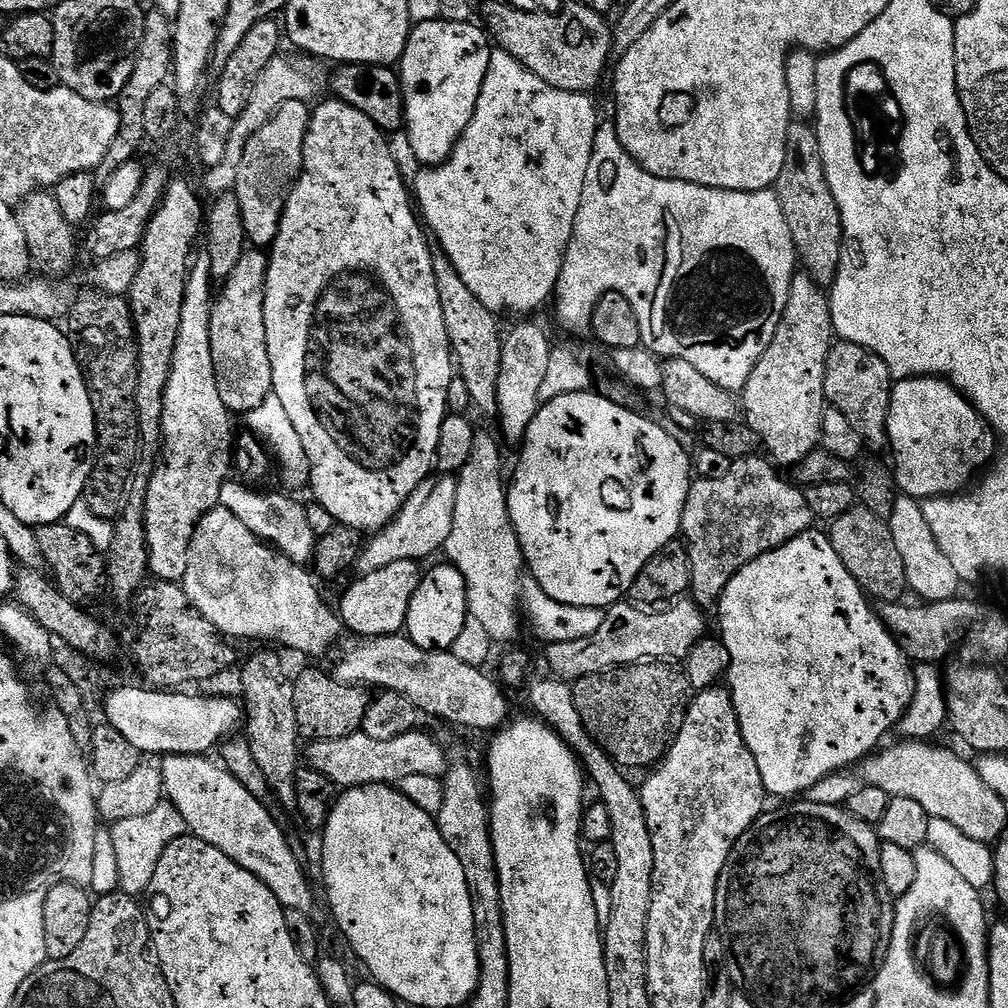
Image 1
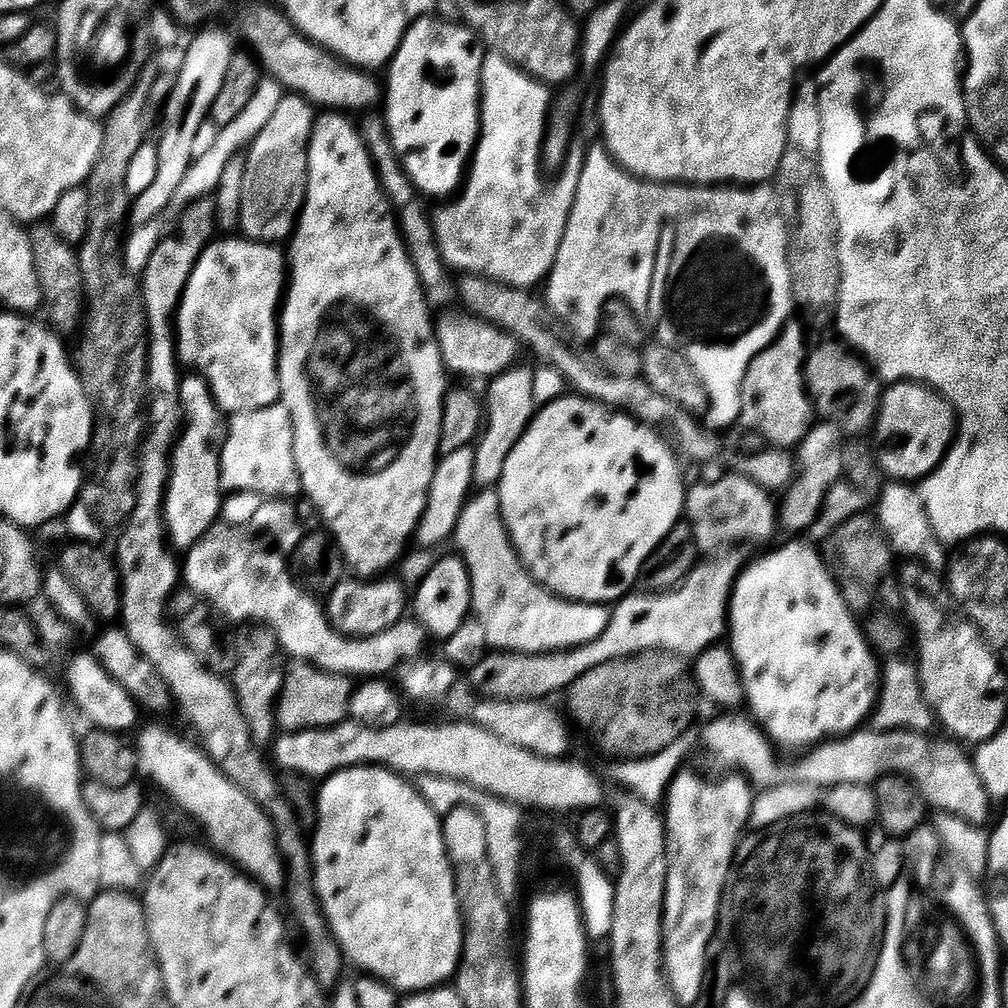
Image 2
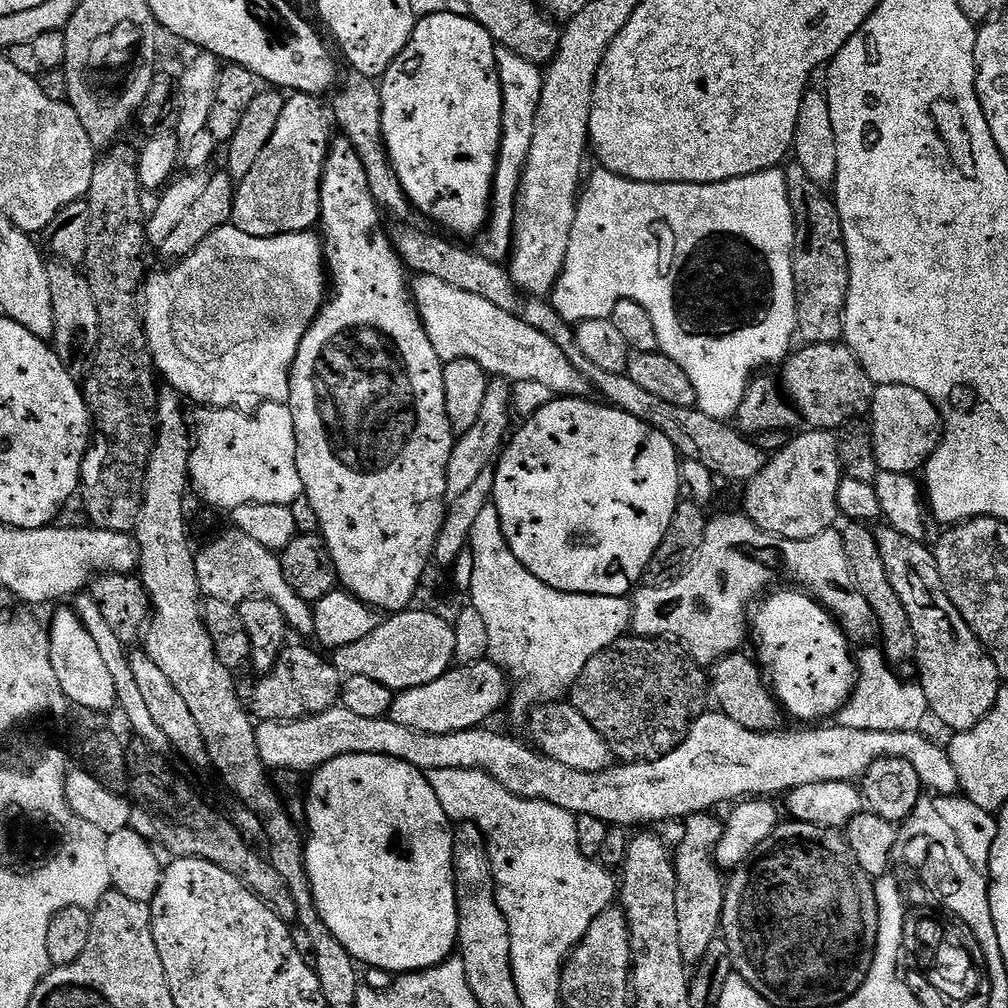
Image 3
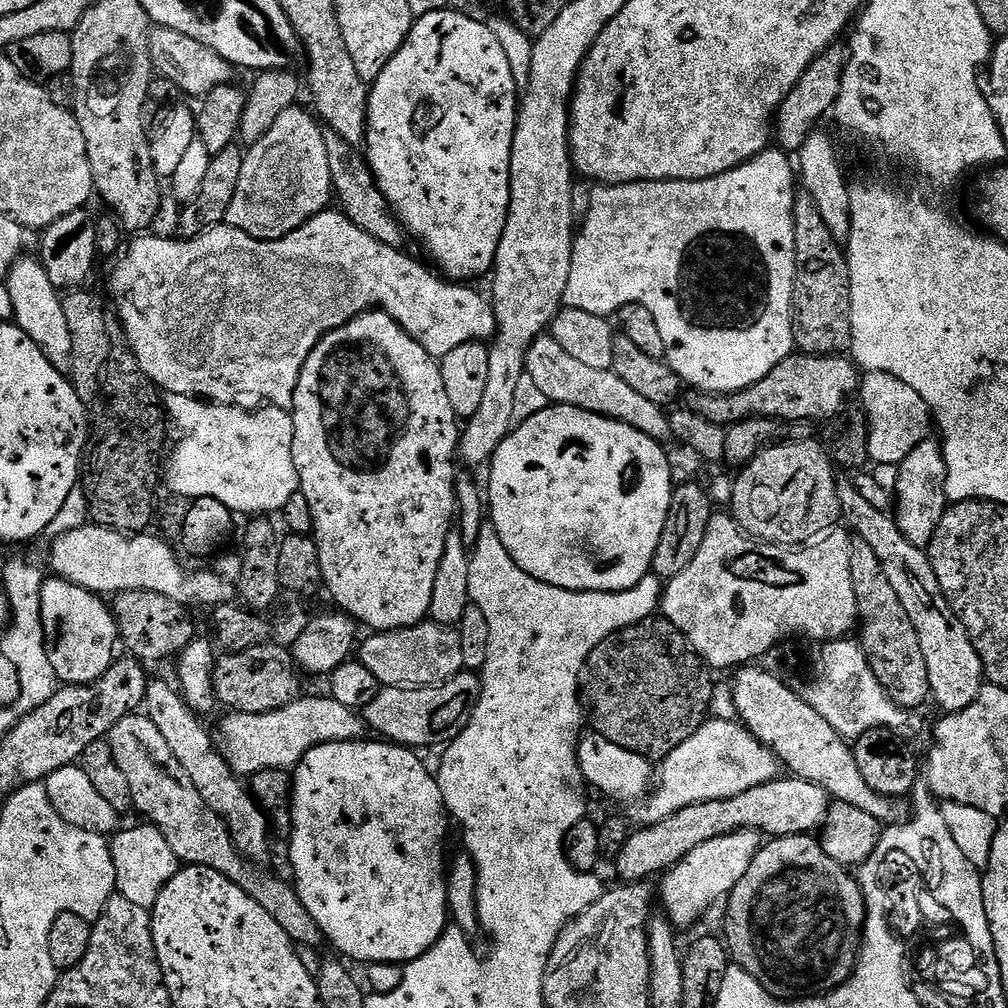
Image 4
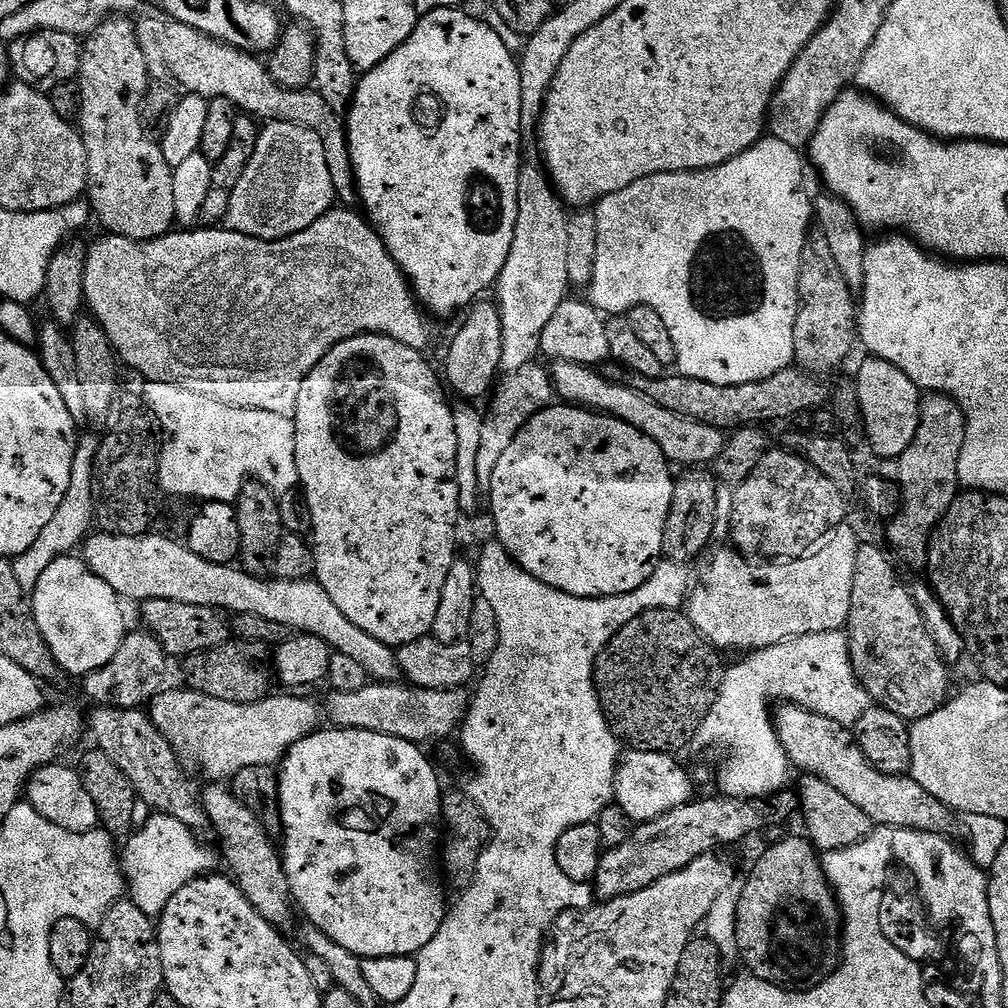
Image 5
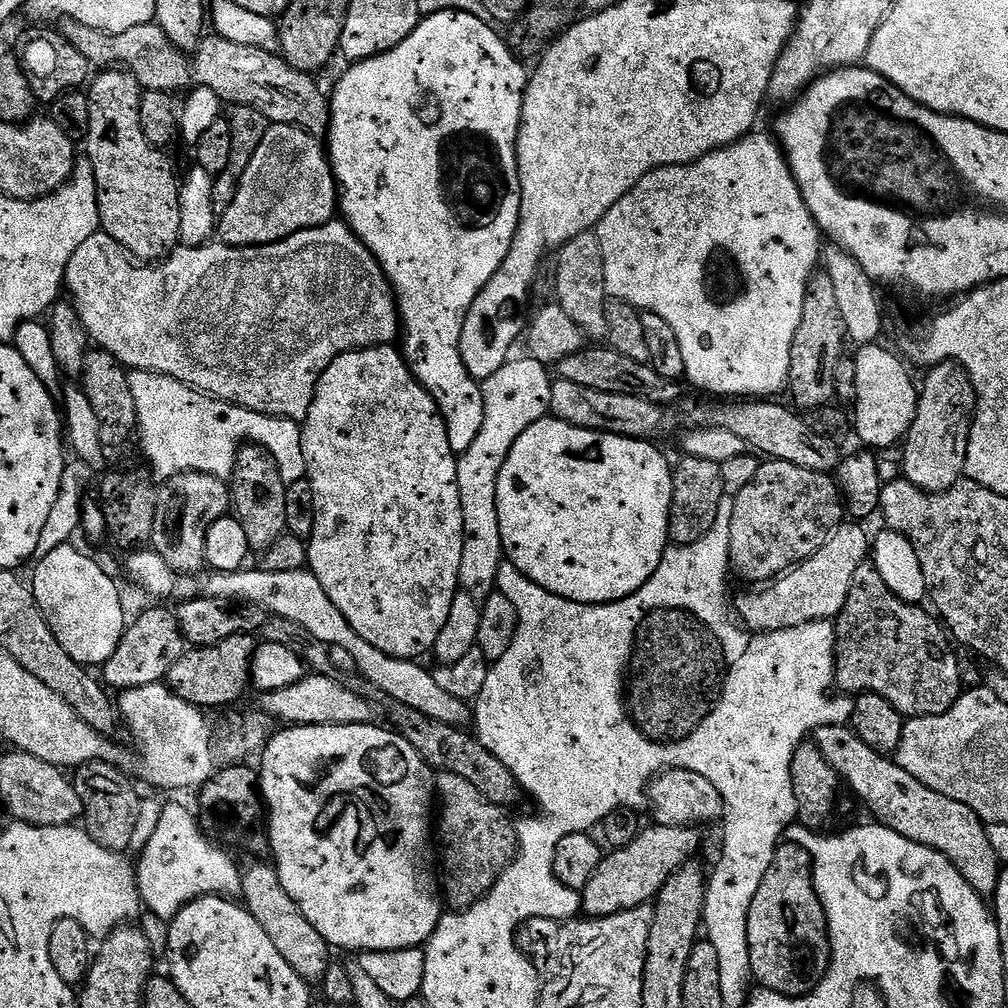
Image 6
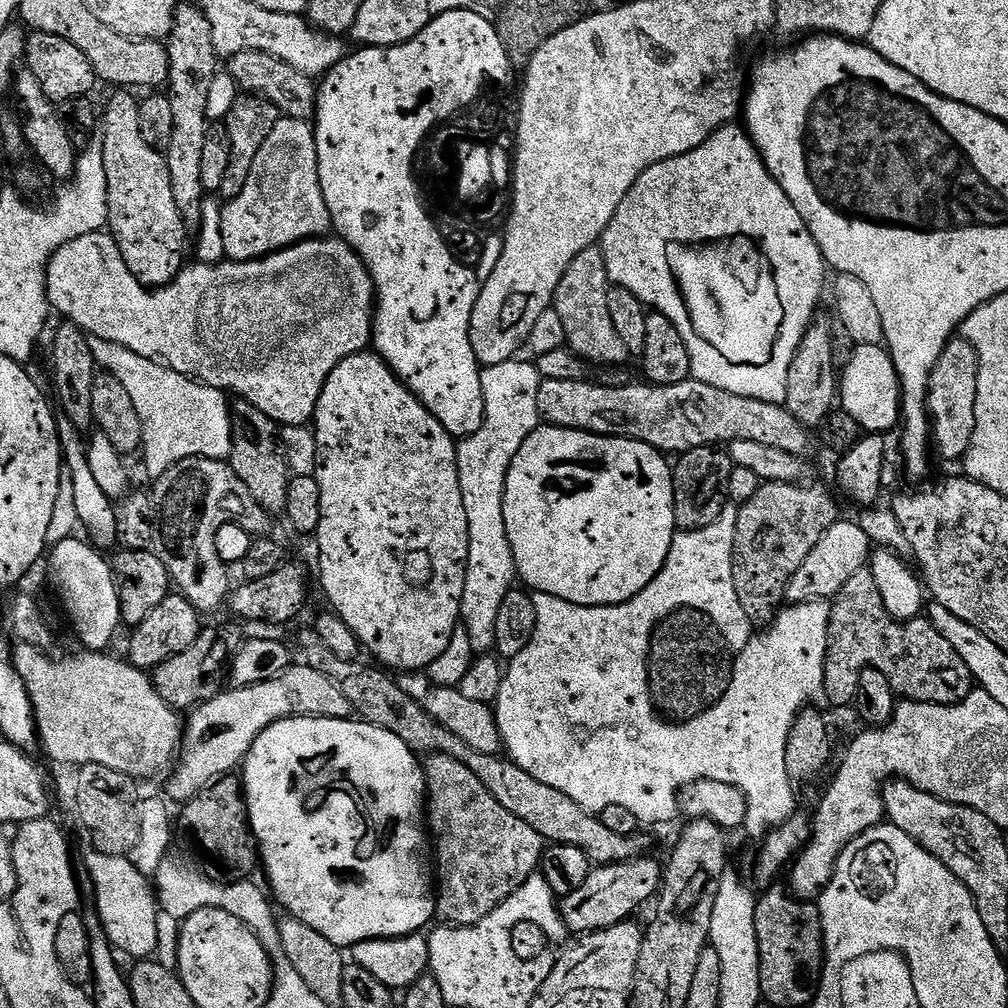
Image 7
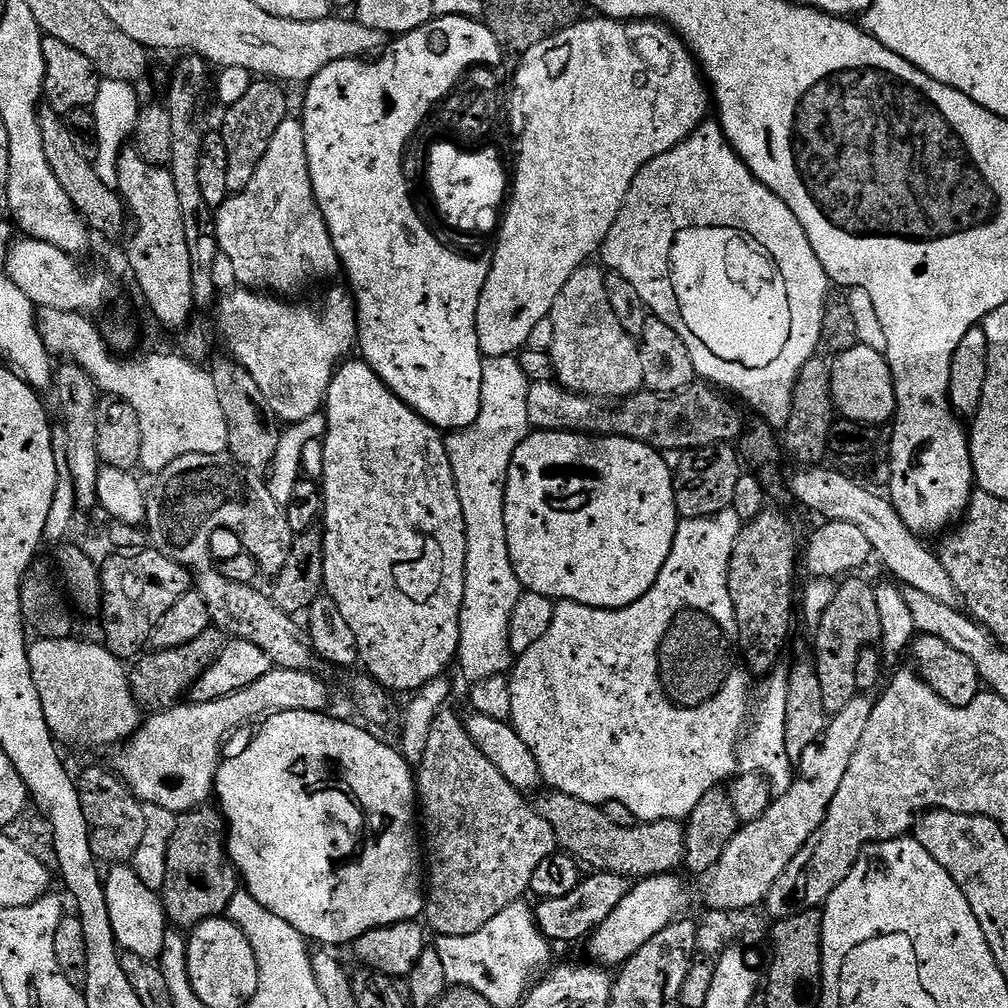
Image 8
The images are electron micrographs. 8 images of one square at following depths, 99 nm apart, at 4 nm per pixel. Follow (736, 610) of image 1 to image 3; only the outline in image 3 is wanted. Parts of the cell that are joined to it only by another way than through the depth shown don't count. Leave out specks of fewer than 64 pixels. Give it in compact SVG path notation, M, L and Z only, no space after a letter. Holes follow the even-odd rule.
M804 590L788 591L792 592L773 591L759 601L750 620L750 632L754 640L756 636L755 655L766 669L766 683L772 689L777 704L787 715L789 712L796 720L808 720L804 722L824 722L827 716L835 717L839 713L856 688L854 652L835 618L815 596Z

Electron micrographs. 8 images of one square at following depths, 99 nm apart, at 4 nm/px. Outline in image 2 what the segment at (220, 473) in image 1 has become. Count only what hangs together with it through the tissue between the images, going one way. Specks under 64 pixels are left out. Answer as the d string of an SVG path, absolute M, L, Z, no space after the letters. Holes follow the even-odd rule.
M188 374L181 379L180 408L184 412L183 427L172 450L172 473L168 476L168 492L164 496L164 526L171 547L187 550L222 516L220 452L216 448L216 439L222 436L222 413L210 386L199 374Z

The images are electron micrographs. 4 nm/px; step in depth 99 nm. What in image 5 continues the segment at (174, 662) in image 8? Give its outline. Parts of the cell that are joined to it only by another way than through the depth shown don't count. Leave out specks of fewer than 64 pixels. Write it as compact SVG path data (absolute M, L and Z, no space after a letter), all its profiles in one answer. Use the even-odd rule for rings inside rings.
M233 638L214 650L187 657L183 664L188 671L187 687L191 691L201 692L210 698L222 698L222 702L253 704L273 691L274 656L266 644Z

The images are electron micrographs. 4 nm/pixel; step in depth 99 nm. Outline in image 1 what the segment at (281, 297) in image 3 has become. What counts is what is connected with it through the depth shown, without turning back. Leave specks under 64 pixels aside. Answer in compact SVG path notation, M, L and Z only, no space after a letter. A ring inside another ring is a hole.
M260 250L245 251L241 261L223 281L212 306L212 361L218 390L229 412L247 414L273 395L272 367L264 325L264 287L268 256Z

